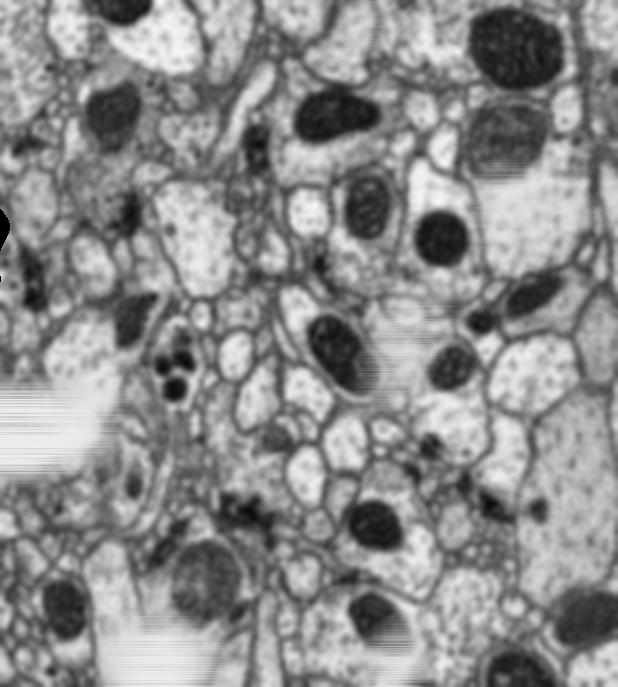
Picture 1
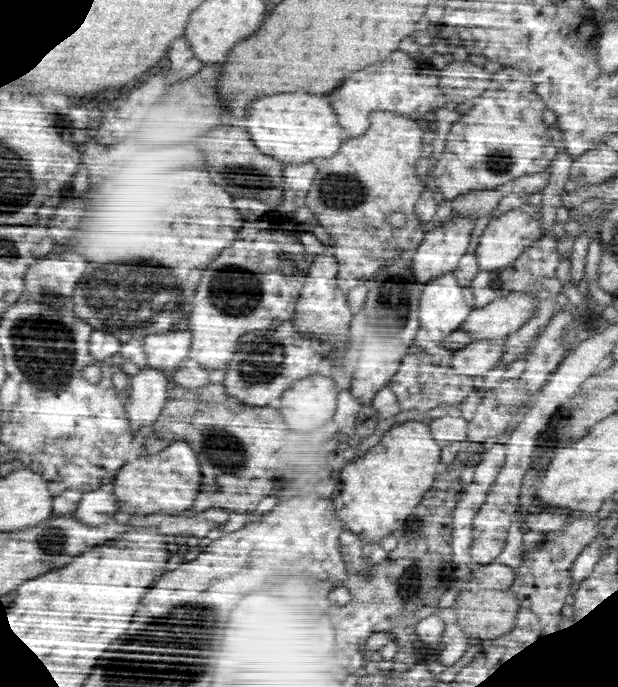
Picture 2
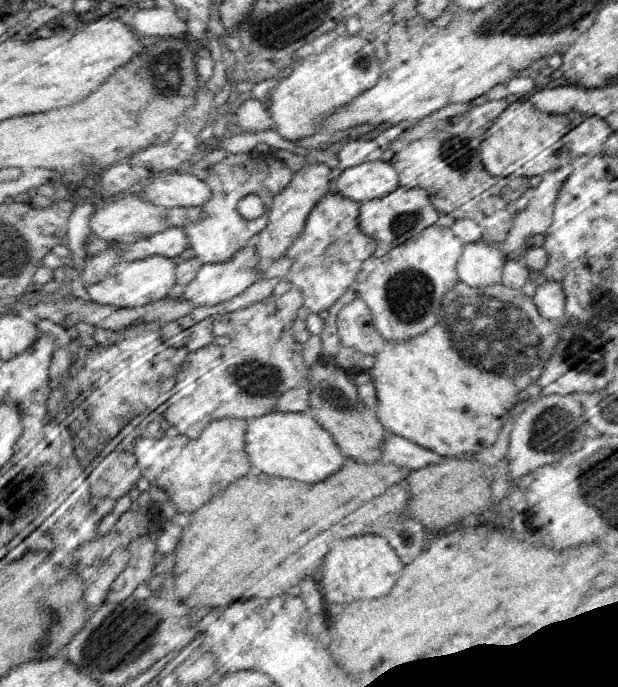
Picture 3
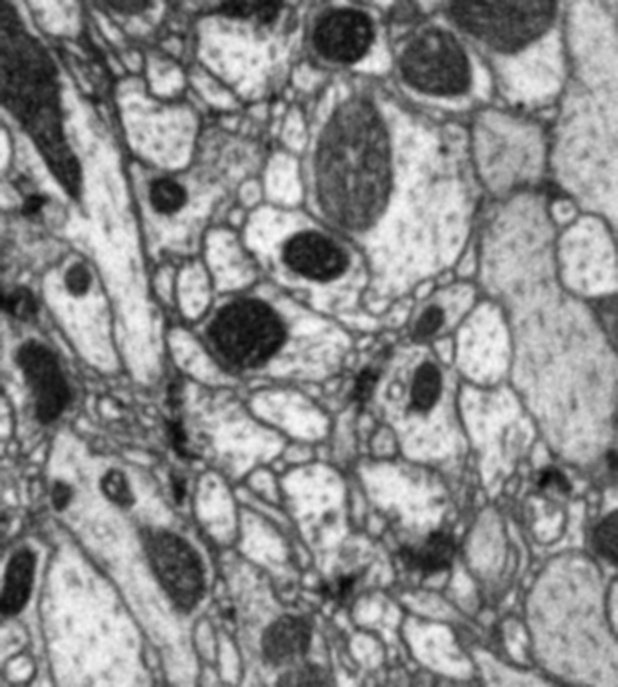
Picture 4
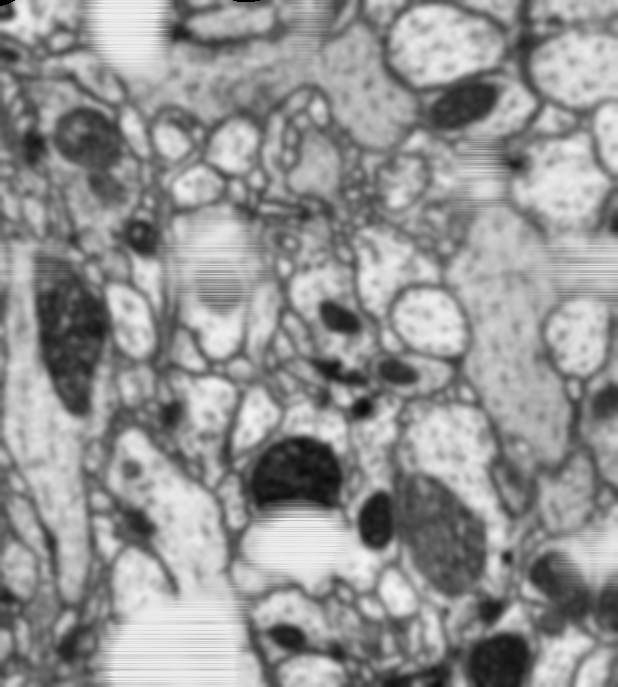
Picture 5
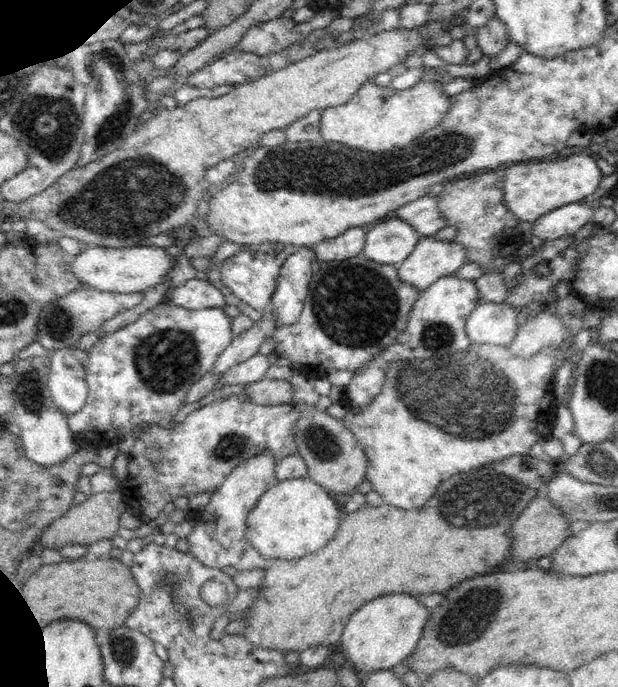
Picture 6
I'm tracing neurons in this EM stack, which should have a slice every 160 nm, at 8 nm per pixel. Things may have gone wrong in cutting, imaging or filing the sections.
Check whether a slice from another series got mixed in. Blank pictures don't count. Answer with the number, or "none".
none

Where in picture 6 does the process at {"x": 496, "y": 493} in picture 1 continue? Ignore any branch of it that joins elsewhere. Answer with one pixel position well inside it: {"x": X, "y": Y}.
{"x": 219, "y": 539}

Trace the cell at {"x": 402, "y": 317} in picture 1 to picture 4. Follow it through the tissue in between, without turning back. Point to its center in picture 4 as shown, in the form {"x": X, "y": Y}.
{"x": 264, "y": 334}

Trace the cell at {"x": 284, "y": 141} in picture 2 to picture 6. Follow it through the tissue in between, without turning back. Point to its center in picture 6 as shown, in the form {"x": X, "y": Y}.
{"x": 294, "y": 518}

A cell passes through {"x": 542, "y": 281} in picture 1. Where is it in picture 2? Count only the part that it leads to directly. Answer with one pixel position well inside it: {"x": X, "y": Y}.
{"x": 234, "y": 160}

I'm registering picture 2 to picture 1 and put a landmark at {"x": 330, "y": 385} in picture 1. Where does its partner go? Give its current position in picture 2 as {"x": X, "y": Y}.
{"x": 417, "y": 266}

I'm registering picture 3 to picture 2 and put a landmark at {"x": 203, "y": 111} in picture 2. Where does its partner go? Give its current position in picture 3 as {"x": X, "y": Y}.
{"x": 397, "y": 502}

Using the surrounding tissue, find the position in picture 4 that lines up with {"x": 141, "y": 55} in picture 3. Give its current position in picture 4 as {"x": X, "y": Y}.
{"x": 67, "y": 501}

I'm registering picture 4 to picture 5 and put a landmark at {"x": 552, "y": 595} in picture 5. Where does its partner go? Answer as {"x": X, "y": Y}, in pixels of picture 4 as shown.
{"x": 406, "y": 46}

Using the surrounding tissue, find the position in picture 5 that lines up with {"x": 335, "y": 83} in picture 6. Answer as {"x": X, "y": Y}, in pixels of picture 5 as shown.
{"x": 80, "y": 604}

